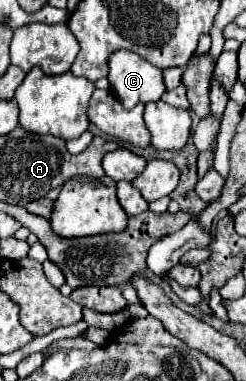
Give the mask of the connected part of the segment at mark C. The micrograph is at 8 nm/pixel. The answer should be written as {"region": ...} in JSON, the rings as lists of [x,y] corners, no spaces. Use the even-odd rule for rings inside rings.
{"region":[[[112,52],[108,56],[108,70],[112,92],[126,108],[134,108],[138,102],[156,102],[166,90],[162,70],[134,52]]]}

